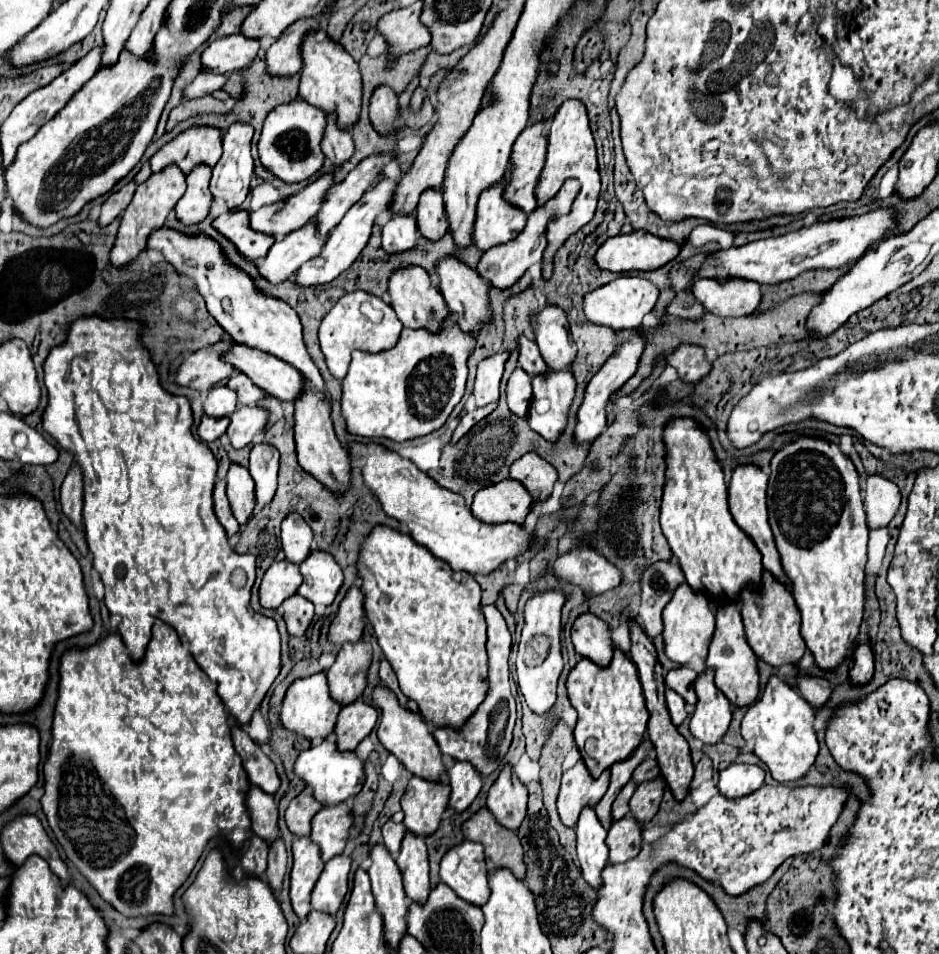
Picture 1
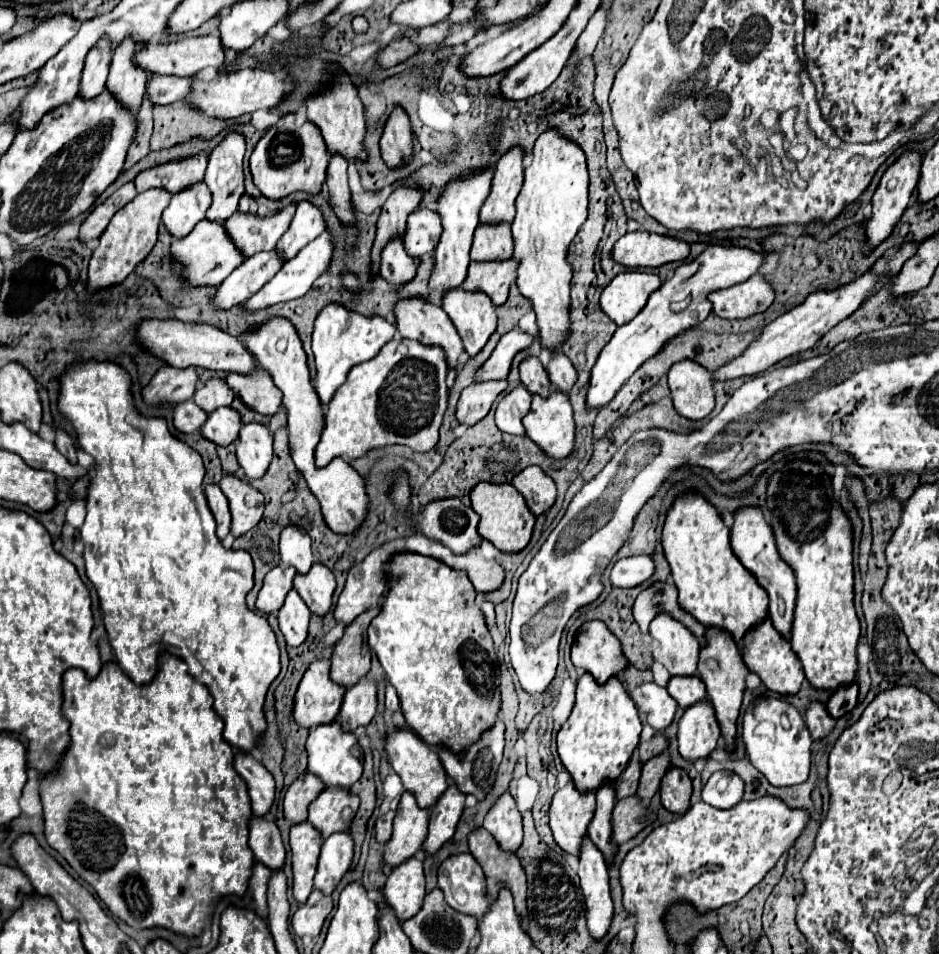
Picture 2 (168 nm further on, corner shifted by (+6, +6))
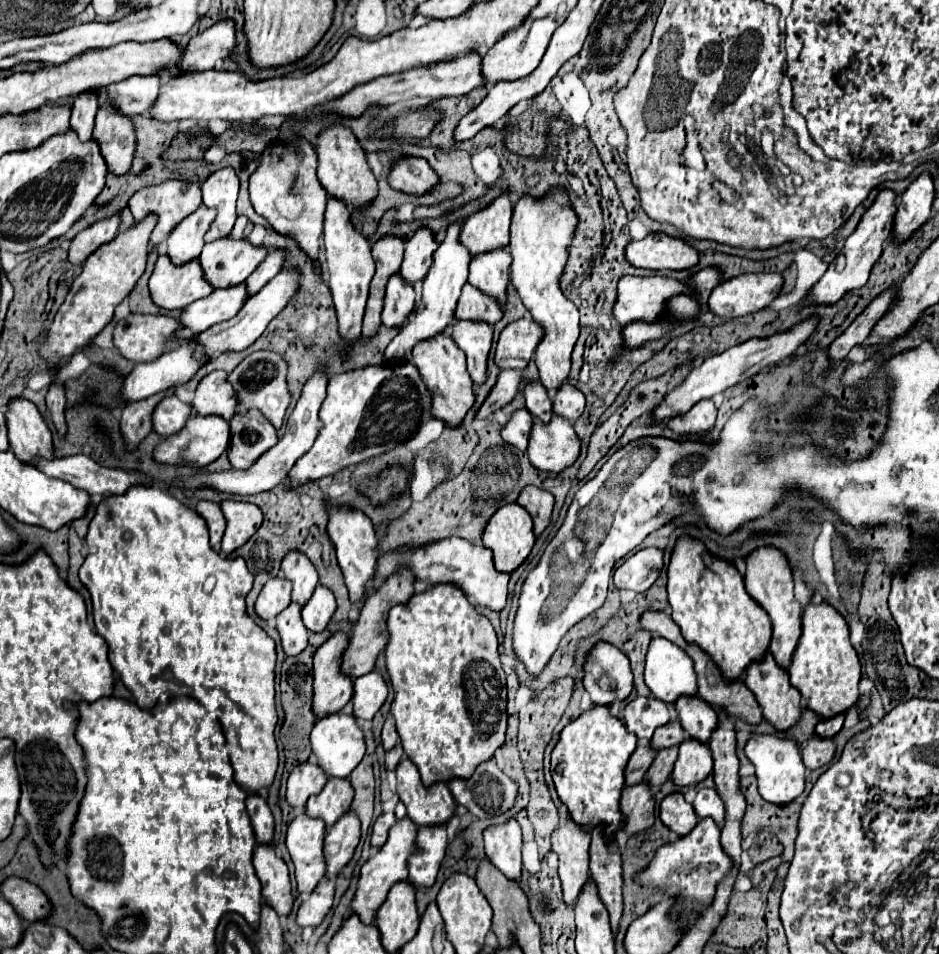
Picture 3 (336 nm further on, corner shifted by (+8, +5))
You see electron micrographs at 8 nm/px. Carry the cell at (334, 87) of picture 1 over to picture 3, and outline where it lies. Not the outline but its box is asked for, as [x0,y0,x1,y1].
[318,125,378,209]

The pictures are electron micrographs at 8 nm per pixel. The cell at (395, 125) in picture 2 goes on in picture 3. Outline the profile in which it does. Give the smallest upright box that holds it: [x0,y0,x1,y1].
[388,157,438,195]

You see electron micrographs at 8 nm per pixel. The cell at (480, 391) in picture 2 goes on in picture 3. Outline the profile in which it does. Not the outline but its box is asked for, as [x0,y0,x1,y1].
[476,369,522,419]

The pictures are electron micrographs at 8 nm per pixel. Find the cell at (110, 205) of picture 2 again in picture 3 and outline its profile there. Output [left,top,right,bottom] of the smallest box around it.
[68,215,120,265]

